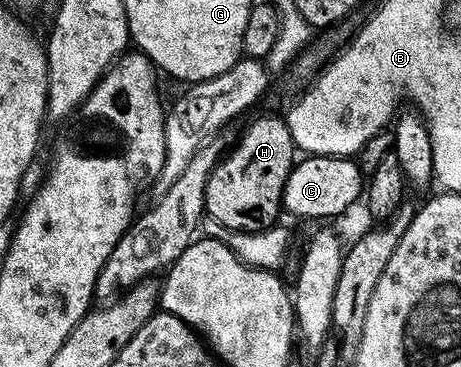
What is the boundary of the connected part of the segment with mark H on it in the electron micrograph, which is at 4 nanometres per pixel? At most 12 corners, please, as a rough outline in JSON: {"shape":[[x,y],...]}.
{"shape":[[255,117],[205,183],[233,231],[280,220],[297,160],[286,120]]}

